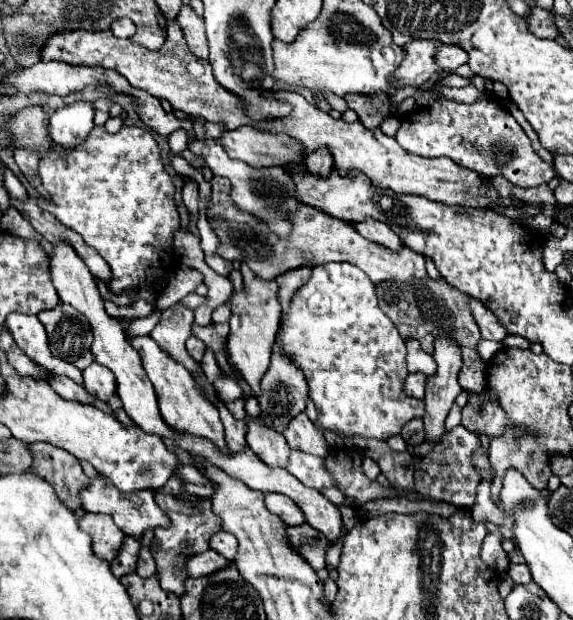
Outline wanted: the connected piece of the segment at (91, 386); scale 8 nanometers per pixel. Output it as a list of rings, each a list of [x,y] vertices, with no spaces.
[[[90,363],[84,371],[84,385],[90,395],[94,395],[100,401],[108,401],[116,393],[116,381],[114,375],[102,367],[100,363]]]

